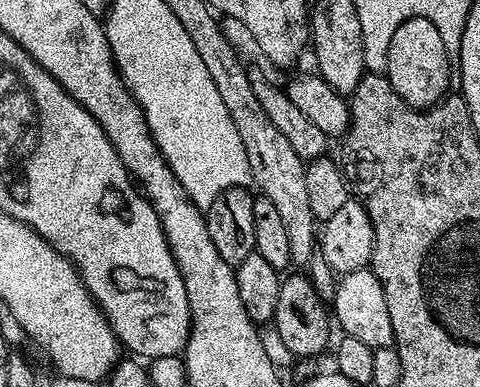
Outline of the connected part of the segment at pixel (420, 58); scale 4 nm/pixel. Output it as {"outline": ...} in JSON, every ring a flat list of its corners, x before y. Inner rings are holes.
{"outline":[[412,17,401,27,397,27,397,31,393,31,393,39,389,39,385,75,395,94,411,108,425,110,438,105,448,96,447,88,453,85,453,62,449,59,449,51,445,51,445,43,441,43,441,31,437,31,437,27,433,27,433,23,429,23,429,19,424,17]]}

